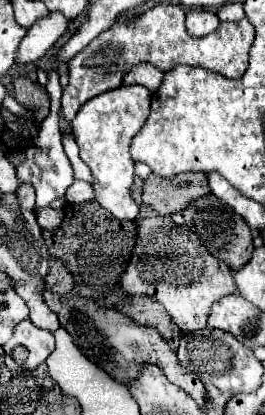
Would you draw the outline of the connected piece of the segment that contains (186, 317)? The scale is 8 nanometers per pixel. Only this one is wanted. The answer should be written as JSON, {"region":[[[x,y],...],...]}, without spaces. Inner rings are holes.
{"region":[[[167,216],[139,218],[137,238],[129,266],[121,278],[127,294],[145,294],[165,306],[181,330],[201,330],[207,324],[209,308],[215,300],[237,290],[233,268],[207,252],[201,240],[185,226],[177,226]]]}

